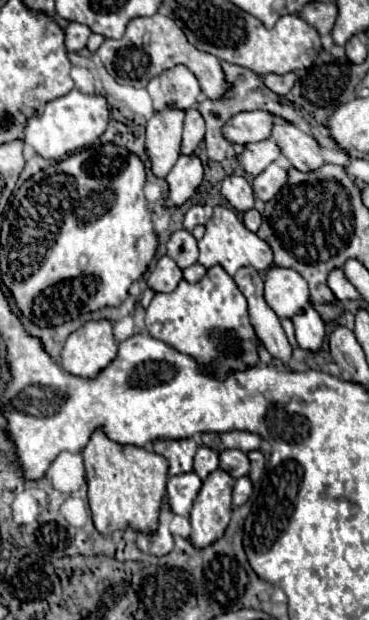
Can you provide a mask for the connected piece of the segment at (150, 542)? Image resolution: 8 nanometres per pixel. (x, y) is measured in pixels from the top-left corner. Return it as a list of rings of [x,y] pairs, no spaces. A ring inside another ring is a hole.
[[[163,499],[157,533],[155,535],[143,535],[143,533],[139,533],[137,535],[137,547],[143,553],[149,553],[149,555],[157,555],[157,557],[167,555],[173,549],[173,535],[169,531],[171,519],[173,519],[173,513],[169,513],[169,505],[165,505],[165,499]]]

